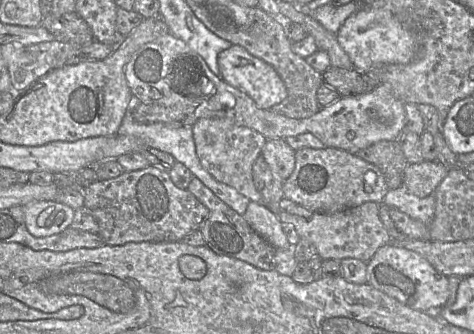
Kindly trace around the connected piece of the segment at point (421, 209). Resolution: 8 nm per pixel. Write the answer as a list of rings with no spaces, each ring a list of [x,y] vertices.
[[[403,183],[397,189],[390,189],[386,193],[383,203],[429,226],[434,219],[436,196],[433,192],[427,197],[419,198],[410,193]]]

